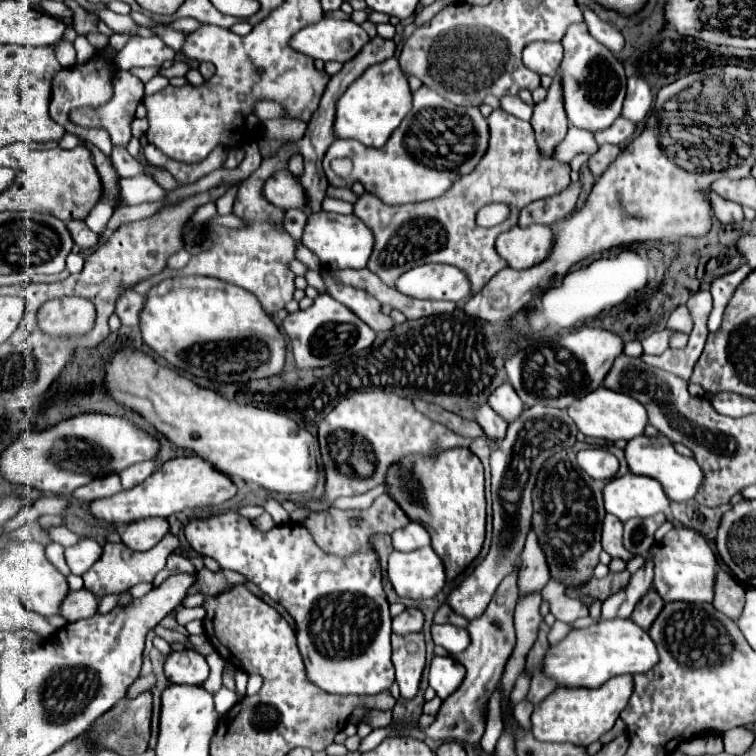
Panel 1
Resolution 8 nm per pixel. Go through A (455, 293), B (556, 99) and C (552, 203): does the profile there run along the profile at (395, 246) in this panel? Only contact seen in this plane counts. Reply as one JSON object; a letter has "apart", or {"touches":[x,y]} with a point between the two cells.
{"A":{"touches":[440,262]},"B":{"touches":[537,143]},"C":{"touches":[539,199]}}

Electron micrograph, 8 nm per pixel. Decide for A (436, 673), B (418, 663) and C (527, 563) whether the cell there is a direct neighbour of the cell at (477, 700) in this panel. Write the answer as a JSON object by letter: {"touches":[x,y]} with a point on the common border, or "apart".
{"A":{"touches":[462,680]},"B":"apart","C":{"touches":[517,579]}}

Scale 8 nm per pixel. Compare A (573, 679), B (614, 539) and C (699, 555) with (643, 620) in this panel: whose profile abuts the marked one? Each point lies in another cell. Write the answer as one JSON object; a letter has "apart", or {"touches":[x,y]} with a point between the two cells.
{"A":{"touches":[638,625]},"B":"apart","C":{"touches":[659,594]}}

